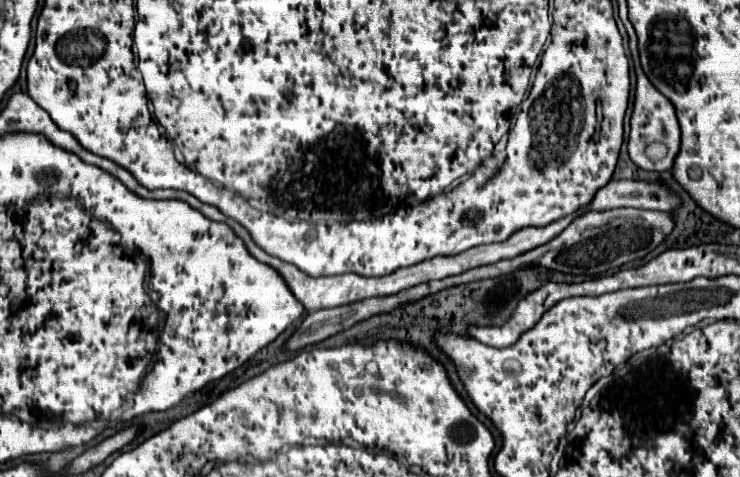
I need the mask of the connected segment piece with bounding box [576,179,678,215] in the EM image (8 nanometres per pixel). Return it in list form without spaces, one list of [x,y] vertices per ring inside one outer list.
[[[610,181],[604,189],[600,189],[594,197],[594,201],[578,211],[576,215],[584,211],[606,211],[616,207],[638,207],[638,209],[658,209],[658,211],[670,211],[678,207],[678,197],[668,191],[660,183],[646,183],[646,181]]]

